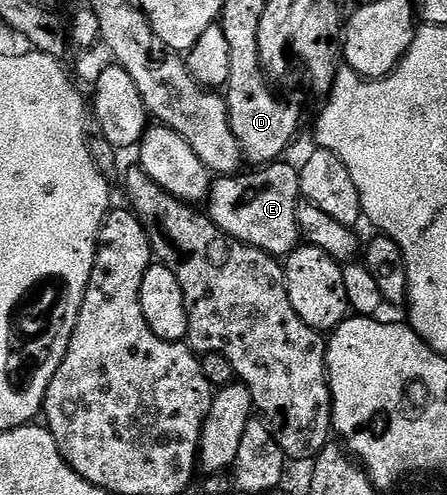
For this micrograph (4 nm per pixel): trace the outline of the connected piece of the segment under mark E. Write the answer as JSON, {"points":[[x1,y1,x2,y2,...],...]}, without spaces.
{"points":[[276,161,252,171,255,172,214,178,205,201,206,214,219,231,225,232,231,239,240,240,248,247,261,248,269,255,286,257,300,242,299,170,295,165,287,164,287,161]]}

